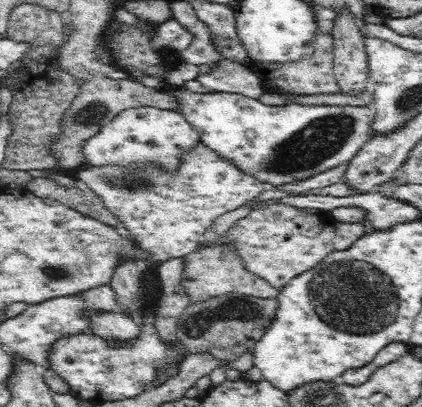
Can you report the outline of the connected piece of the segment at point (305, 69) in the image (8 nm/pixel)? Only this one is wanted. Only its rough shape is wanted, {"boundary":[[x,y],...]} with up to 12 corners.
{"boundary":[[315,17],[310,55],[252,61],[265,91],[340,92],[332,72],[332,20]]}

